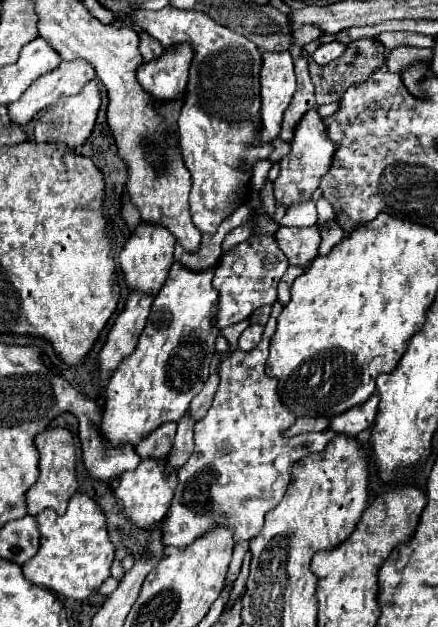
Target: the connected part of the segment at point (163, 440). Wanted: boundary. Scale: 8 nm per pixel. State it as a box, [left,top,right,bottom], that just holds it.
[135,422,175,460]

